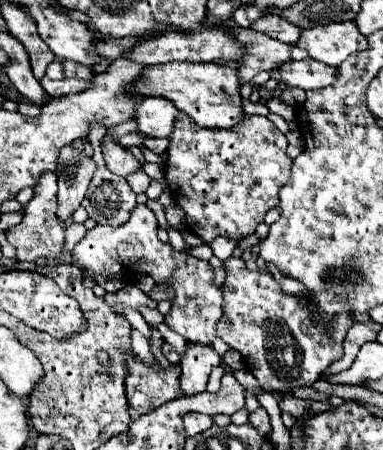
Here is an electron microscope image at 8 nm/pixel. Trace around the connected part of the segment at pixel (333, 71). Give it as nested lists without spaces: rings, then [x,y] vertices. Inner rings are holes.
[[[305,59],[305,61],[283,63],[277,69],[277,73],[289,87],[301,87],[307,91],[307,89],[329,87],[335,81],[339,69],[319,63],[319,61],[313,61],[313,59]]]

